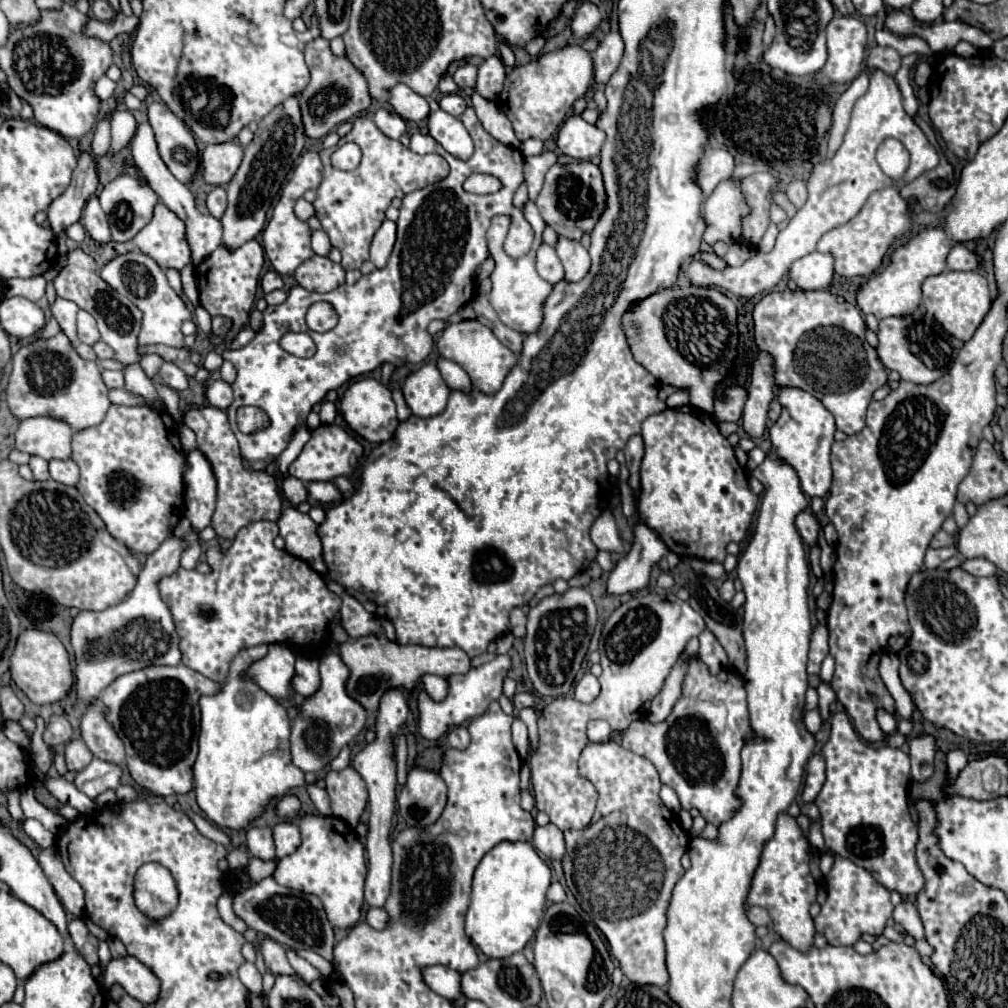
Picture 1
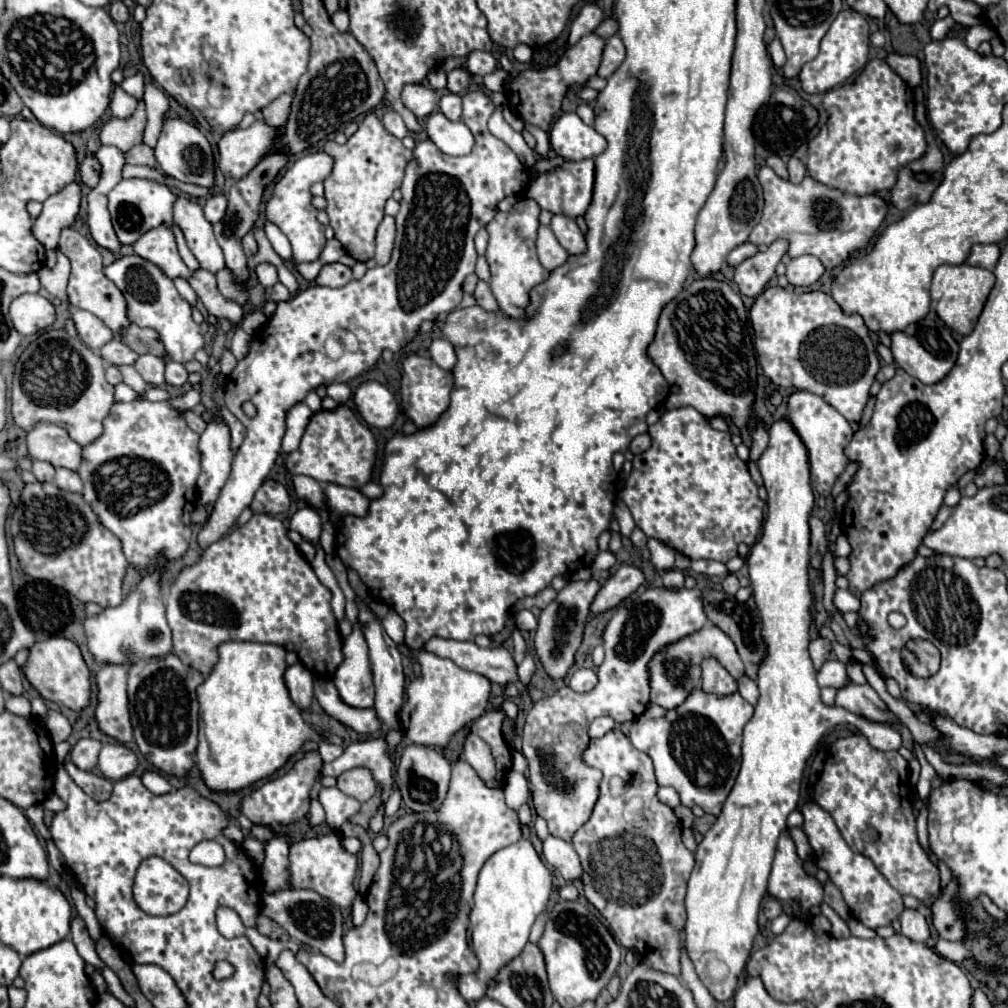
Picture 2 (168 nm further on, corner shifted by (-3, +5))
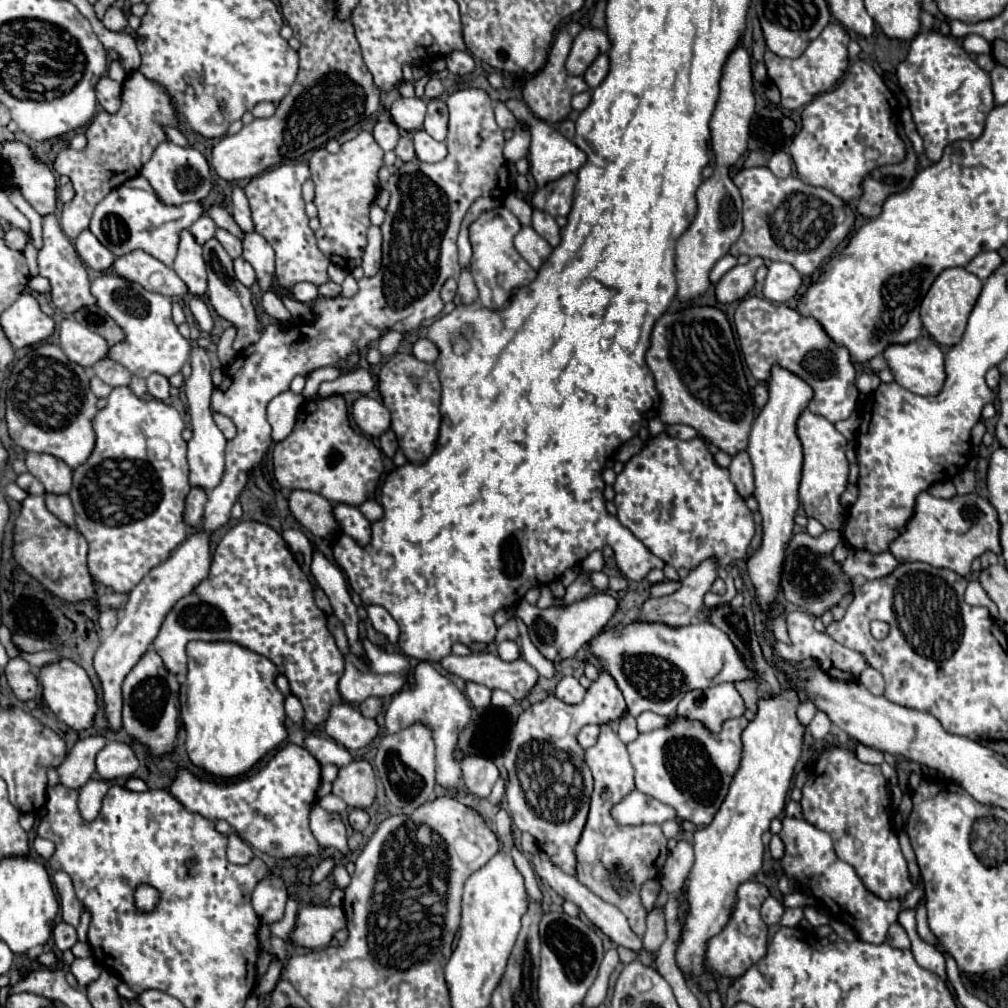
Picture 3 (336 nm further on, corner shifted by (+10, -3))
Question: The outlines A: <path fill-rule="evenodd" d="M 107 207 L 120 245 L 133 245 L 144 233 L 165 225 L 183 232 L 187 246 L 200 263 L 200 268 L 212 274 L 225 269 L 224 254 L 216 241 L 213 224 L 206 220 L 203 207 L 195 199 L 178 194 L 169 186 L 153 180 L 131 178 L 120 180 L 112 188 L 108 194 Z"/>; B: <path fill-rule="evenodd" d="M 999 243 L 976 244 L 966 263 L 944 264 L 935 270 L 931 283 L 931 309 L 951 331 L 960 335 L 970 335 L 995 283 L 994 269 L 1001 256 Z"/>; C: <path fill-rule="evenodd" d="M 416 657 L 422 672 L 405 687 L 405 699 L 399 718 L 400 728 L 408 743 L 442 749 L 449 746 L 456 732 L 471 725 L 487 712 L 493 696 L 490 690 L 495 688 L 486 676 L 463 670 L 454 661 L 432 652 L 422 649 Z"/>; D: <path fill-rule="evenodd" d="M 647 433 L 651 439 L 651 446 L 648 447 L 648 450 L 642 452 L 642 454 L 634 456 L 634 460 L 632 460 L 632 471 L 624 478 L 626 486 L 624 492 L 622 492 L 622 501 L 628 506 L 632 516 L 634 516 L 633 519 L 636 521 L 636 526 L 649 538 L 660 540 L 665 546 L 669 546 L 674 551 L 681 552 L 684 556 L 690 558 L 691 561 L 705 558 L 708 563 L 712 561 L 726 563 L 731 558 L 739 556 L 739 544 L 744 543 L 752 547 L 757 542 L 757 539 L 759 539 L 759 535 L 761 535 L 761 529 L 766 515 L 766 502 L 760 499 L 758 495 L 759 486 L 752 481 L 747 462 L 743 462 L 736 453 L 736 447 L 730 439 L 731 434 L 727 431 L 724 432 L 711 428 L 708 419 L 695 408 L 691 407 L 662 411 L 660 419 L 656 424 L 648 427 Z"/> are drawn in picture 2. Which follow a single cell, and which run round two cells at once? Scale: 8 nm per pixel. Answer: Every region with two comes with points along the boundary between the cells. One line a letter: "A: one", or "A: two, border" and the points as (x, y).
A: two, border (179, 194), (172, 208), (173, 222), (176, 227)
B: two, border (966, 263), (979, 265), (992, 271)
C: one
D: one

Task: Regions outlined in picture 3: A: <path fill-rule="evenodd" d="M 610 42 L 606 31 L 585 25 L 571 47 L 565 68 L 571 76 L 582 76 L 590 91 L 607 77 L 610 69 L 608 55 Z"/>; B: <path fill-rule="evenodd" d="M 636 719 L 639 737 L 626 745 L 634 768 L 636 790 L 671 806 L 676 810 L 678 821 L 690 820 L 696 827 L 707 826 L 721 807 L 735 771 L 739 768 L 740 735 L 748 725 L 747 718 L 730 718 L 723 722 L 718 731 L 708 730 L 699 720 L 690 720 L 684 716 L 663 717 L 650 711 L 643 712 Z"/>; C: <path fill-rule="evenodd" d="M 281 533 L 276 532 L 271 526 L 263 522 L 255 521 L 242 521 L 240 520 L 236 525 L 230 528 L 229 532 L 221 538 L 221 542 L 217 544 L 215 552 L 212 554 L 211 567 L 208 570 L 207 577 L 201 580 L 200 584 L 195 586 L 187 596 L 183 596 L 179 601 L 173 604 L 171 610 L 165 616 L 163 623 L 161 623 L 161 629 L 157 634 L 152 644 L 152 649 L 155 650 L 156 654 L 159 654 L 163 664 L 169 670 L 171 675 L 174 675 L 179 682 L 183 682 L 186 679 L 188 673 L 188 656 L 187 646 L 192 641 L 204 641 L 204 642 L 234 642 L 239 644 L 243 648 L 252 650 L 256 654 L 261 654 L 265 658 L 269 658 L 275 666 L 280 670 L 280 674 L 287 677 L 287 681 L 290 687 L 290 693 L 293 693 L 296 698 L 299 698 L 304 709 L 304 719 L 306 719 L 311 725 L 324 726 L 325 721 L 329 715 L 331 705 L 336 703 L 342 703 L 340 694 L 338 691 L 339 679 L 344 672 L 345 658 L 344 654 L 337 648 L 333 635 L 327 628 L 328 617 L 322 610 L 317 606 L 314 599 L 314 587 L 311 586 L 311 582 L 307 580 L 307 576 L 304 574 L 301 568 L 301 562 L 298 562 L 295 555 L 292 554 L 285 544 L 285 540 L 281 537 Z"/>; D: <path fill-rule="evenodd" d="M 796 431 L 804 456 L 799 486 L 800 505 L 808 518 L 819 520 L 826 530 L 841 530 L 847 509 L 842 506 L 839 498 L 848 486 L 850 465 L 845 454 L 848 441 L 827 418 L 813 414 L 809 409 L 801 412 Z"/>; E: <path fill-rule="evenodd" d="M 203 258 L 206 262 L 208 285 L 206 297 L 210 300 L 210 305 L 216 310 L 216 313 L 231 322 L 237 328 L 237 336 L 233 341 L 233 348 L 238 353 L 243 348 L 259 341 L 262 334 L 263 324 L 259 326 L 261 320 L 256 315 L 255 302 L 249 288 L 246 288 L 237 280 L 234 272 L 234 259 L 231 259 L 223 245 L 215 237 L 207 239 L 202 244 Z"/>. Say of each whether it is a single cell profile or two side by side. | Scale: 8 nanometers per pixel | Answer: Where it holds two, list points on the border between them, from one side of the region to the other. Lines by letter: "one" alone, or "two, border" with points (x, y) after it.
A: two, border (605, 53), (601, 53), (586, 68), (582, 76)
B: two, border (673, 718), (655, 729), (639, 733)
C: one
D: one
E: one

